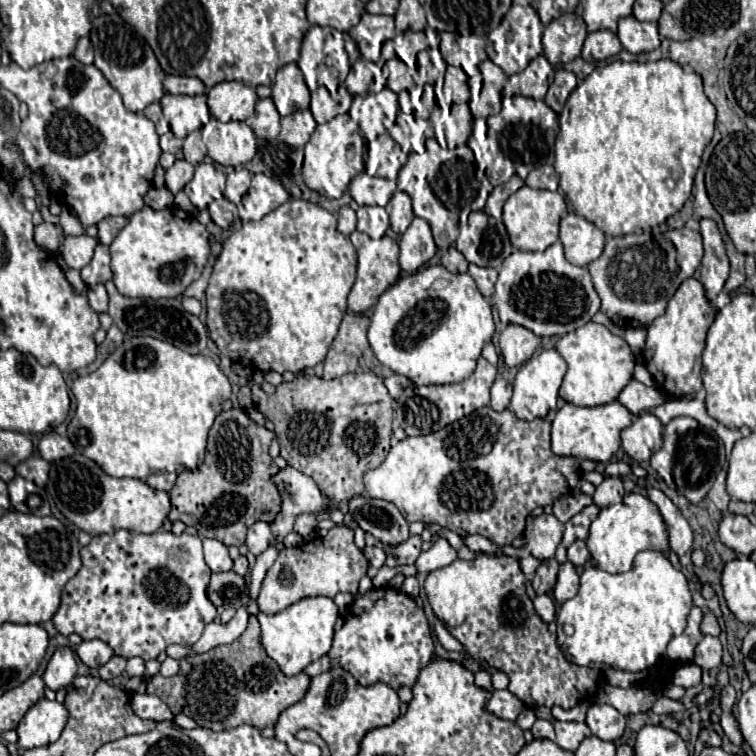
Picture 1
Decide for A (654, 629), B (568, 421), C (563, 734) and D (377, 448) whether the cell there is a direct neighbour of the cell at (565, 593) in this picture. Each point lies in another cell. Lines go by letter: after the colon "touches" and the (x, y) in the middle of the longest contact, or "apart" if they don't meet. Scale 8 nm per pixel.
A: touches (576, 593)
B: apart
C: apart
D: apart

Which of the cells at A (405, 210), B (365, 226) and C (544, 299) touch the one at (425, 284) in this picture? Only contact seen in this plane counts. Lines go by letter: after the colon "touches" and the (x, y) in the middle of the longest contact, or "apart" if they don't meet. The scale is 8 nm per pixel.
A: apart
B: apart
C: touches (492, 307)

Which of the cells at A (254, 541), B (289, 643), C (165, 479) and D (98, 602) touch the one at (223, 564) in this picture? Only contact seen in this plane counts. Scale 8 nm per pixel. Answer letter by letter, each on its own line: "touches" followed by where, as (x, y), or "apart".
A: apart
B: apart
C: apart
D: touches (203, 557)

